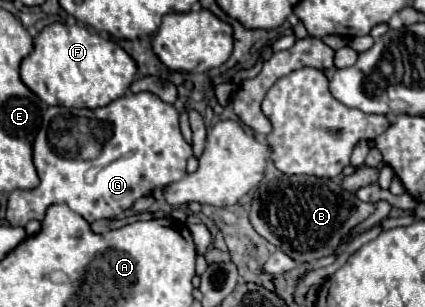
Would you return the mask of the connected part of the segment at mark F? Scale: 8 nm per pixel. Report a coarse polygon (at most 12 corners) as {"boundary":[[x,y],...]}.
{"boundary":[[60,22],[34,38],[22,82],[48,106],[100,108],[136,62]]}

